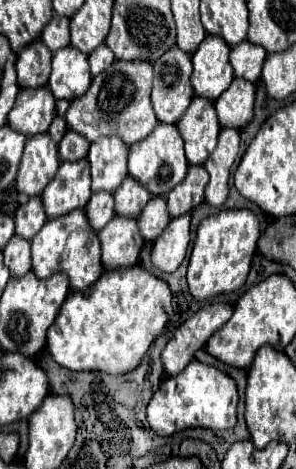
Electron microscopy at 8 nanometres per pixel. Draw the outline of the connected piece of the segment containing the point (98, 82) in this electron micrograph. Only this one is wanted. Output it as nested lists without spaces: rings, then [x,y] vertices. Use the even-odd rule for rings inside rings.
[[[114,61],[114,65],[92,79],[90,89],[82,97],[70,101],[70,107],[64,115],[68,129],[80,133],[90,143],[104,135],[116,135],[130,147],[152,133],[158,123],[150,105],[150,89],[152,65],[148,61]]]

